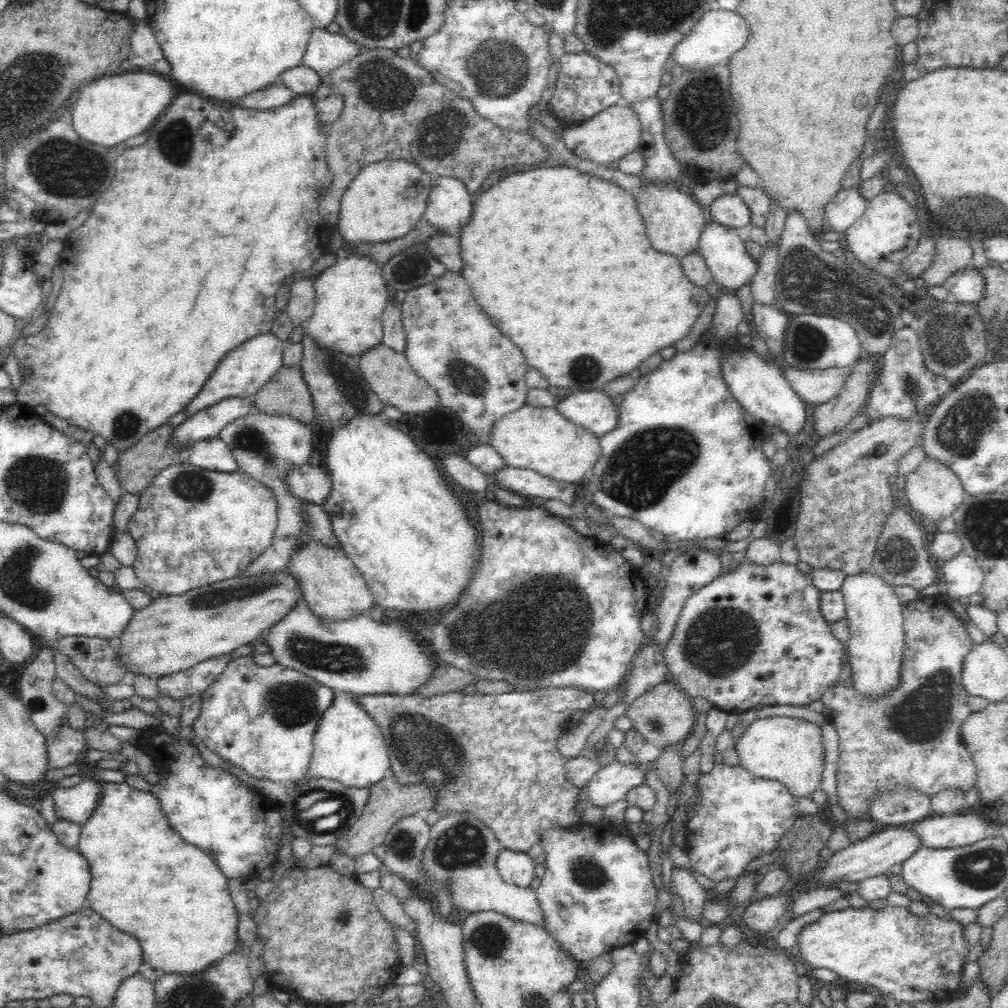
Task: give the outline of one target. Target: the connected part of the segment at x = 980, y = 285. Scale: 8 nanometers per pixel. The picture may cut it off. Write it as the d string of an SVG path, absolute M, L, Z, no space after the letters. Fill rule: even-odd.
M973 266L953 272L944 284L951 300L958 303L978 302L985 291L983 274L980 274Z

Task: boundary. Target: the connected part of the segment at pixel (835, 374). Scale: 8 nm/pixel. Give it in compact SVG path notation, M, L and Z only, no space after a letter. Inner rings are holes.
M851 366L832 367L829 369L796 370L786 368L785 380L794 393L808 404L822 404L836 397L844 388L844 382L850 378Z

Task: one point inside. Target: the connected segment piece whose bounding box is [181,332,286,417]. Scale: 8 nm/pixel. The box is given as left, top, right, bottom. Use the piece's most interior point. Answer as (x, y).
(247, 368)

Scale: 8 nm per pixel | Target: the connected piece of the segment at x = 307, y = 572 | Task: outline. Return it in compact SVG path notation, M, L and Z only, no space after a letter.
M318 541L306 542L292 554L283 570L289 571L300 583L303 598L320 620L345 621L369 613L374 607L374 597L365 578L343 550Z

